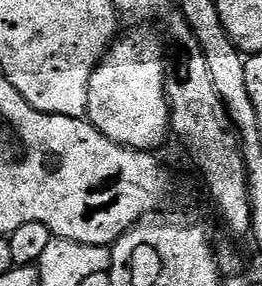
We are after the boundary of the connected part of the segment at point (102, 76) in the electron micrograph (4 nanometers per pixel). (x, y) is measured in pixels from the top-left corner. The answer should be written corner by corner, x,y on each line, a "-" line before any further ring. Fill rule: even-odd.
131,37
116,40
89,79
86,120
113,143
140,151
158,150
171,128
165,91
167,74
164,46
162,49
155,41
142,45

